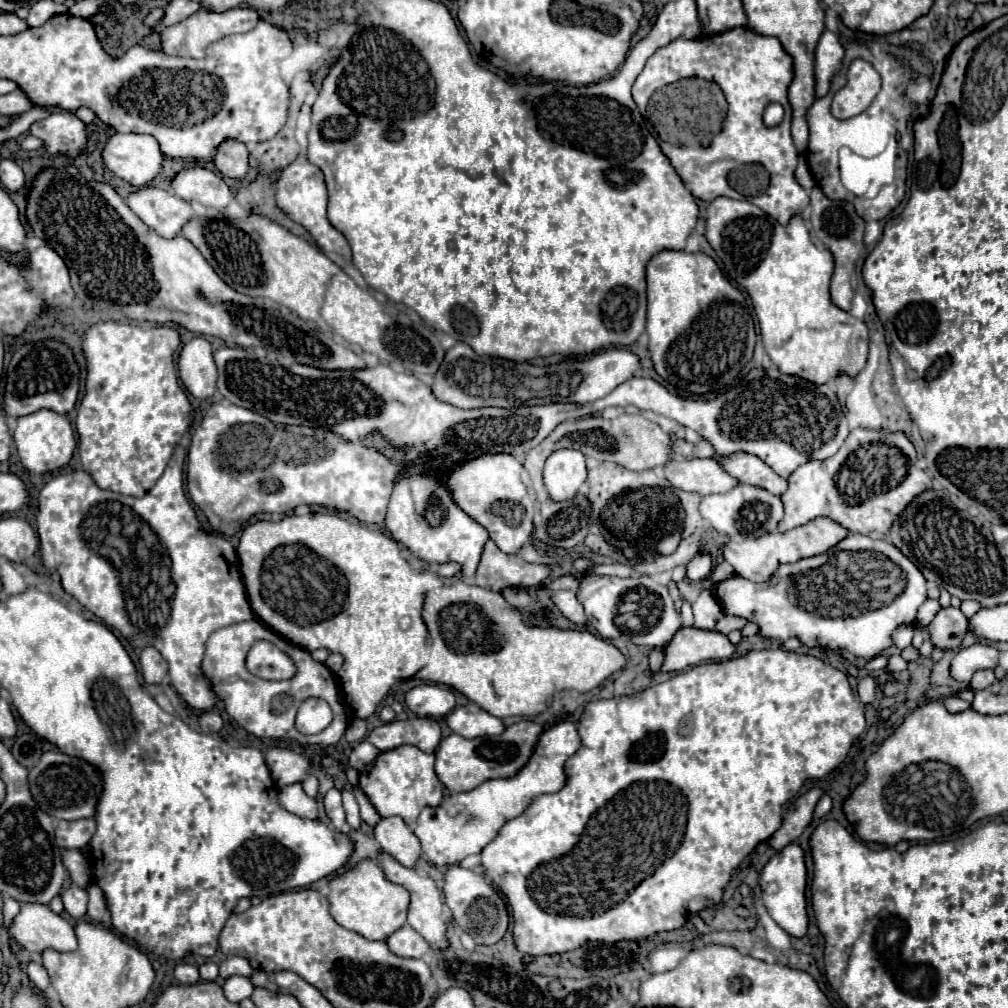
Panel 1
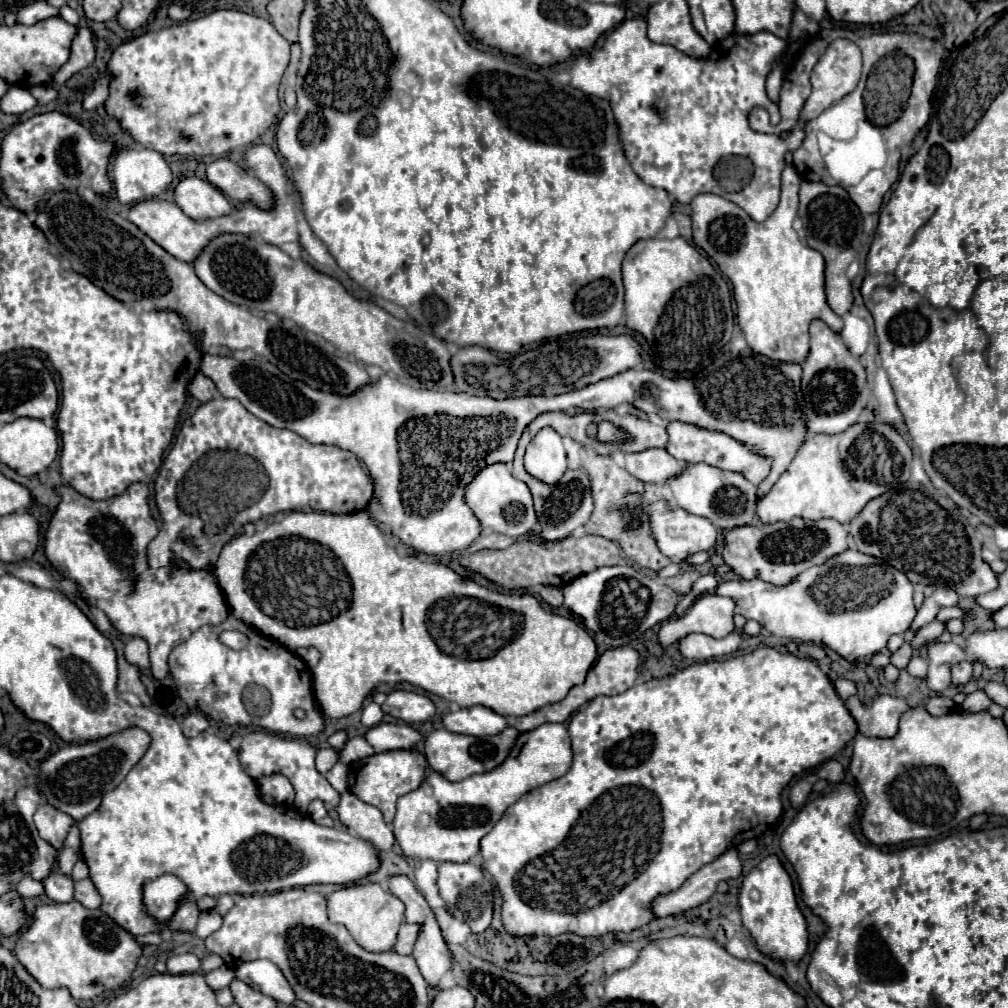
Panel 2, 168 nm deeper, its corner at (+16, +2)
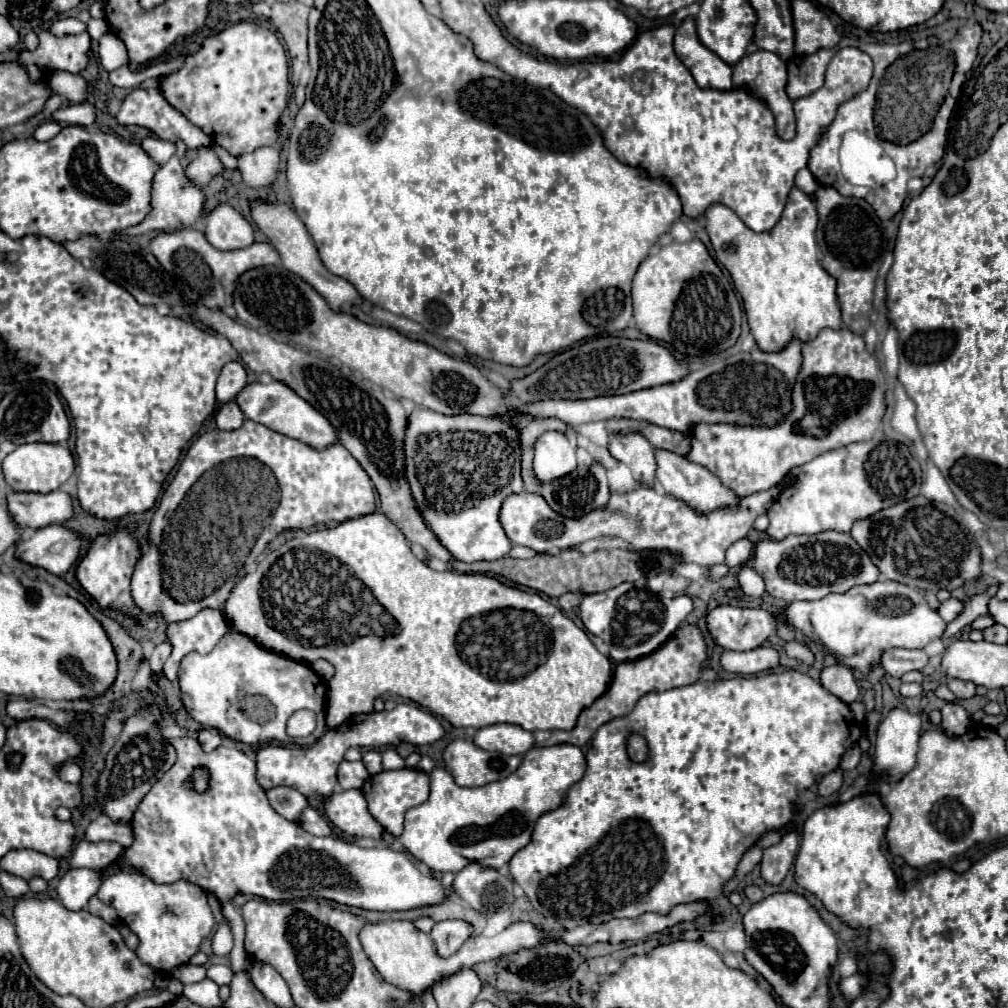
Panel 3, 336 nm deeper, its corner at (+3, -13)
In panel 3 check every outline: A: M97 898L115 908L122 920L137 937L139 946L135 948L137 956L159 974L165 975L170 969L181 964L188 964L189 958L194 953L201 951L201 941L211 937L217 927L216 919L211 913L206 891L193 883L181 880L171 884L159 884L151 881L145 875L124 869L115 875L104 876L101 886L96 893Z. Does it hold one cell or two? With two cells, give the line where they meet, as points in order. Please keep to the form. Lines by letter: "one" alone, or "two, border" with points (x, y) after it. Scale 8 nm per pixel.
A: one

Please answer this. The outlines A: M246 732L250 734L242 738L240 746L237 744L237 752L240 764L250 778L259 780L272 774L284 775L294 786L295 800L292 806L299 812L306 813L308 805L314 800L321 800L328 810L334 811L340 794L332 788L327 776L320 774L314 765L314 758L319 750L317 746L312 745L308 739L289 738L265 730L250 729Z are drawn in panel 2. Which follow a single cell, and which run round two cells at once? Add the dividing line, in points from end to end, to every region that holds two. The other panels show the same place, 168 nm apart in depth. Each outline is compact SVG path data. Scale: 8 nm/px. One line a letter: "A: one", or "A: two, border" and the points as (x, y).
A: one

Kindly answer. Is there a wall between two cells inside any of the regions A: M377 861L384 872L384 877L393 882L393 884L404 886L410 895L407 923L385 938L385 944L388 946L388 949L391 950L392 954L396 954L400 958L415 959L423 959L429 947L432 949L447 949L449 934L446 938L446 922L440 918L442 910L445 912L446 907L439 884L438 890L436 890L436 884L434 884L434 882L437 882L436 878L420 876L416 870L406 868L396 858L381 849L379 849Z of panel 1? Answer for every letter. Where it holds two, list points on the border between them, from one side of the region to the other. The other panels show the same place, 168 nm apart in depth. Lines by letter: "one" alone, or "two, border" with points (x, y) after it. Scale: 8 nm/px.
A: two, border (406, 924), (415, 929), (429, 946)

